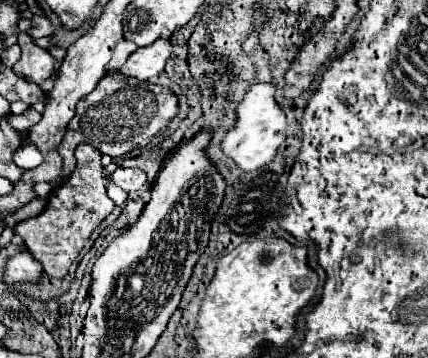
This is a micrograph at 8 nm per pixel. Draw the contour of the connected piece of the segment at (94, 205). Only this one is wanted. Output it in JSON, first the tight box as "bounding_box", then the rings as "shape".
{"bounding_box":[16,143,114,279],"shape":[[[86,143],[78,145],[76,169],[72,171],[72,175],[62,183],[60,189],[50,193],[50,201],[40,215],[22,221],[16,227],[16,235],[28,245],[30,253],[42,265],[48,277],[60,279],[68,273],[68,267],[78,257],[78,253],[82,251],[92,231],[114,209],[114,201],[106,195],[100,157],[102,155],[98,155],[98,149],[94,149],[92,145],[86,145]]]}

